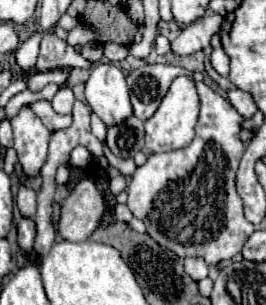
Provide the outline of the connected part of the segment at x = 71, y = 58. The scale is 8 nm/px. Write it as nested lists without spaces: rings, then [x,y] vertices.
[[[46,34],[40,42],[40,52],[36,60],[36,70],[56,70],[56,68],[90,69],[92,64],[84,60],[74,48],[70,48],[56,34]]]

